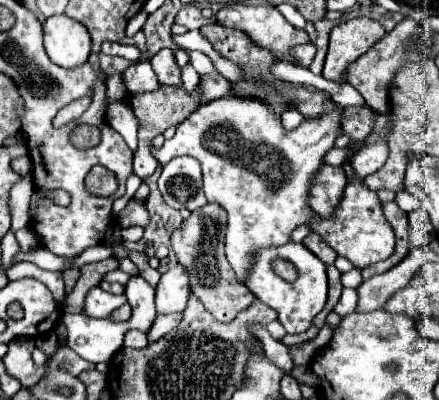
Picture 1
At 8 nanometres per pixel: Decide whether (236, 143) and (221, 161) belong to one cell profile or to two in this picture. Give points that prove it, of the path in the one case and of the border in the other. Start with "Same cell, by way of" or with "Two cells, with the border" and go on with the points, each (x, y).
Same cell, by way of (222, 162)

